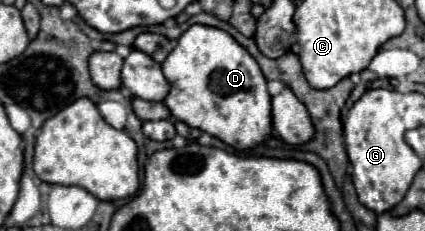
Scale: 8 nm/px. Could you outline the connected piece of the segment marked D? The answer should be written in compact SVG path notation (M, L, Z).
M195 24L181 34L177 46L169 52L161 70L167 80L171 80L171 88L163 100L175 120L185 122L191 128L199 128L219 138L221 142L247 150L261 144L271 134L271 96L267 92L267 80L259 70L259 64L247 54L247 50L225 30Z

